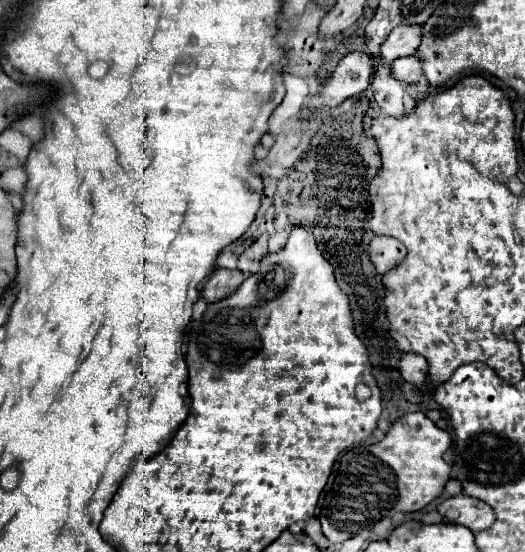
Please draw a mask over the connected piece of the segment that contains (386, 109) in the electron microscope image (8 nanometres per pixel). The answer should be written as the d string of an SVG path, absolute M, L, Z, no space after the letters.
M384 65L384 67L376 69L376 75L372 77L370 87L374 91L374 99L380 105L382 113L388 115L388 117L402 119L402 117L408 115L408 109L404 105L406 89L400 87L400 83L396 83L396 79L390 77L388 67L390 65Z

